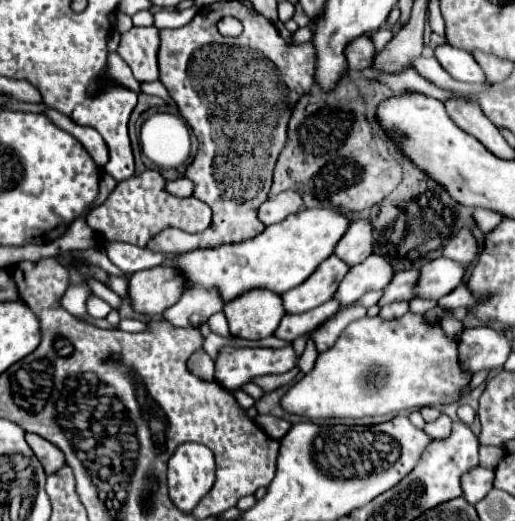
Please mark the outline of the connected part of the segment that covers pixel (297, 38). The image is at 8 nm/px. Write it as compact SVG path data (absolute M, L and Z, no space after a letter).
M308 25L308 27L302 27L296 33L292 33L292 39L288 45L302 45L302 43L308 43L310 39L312 39L312 27Z

